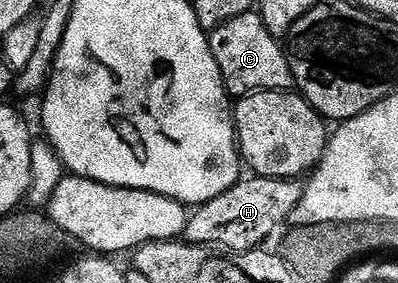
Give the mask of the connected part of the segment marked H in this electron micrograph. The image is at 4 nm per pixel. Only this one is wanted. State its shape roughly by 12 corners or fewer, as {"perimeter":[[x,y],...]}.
{"perimeter":[[240,179],[188,216],[186,244],[250,253],[303,198],[299,179]]}

